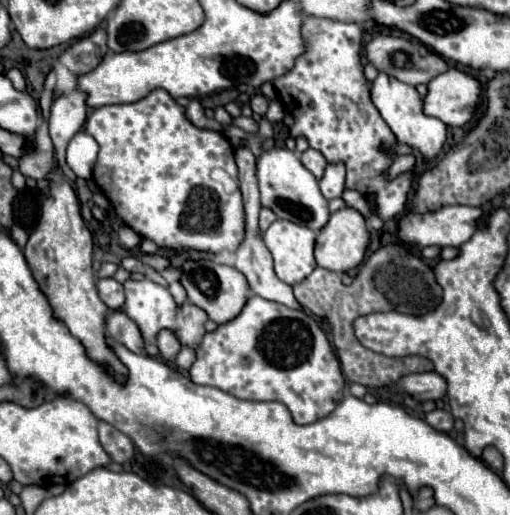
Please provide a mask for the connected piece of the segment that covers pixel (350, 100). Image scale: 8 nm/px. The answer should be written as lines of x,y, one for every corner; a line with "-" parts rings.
305,17
303,37
309,45
305,55
295,61
289,73
273,81
279,99
295,119
289,135
293,139
305,137
309,147
323,153
329,163
345,163
345,187
359,193
371,193
371,211
381,221
389,221
405,209
415,179
411,171
395,179
385,177
387,169
397,159
395,147
399,141
371,101
371,85
361,65
363,31
357,23

